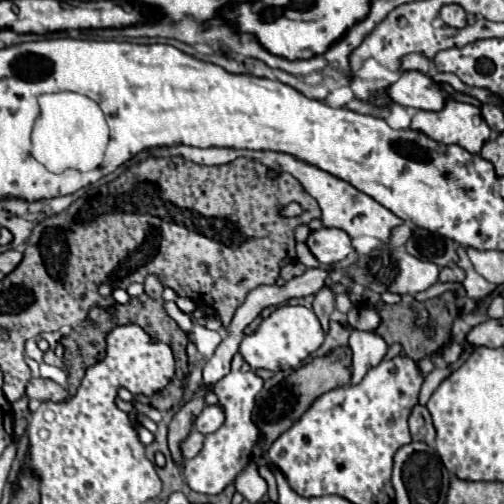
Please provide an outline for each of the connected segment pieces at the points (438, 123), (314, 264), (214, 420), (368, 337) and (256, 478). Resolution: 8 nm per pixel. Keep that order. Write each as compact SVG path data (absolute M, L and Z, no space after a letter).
M449 99L445 109L441 109L441 111L417 111L413 115L411 129L425 133L427 137L431 137L439 143L459 145L459 147L467 149L469 153L479 153L481 147L489 141L489 135L491 135L489 125L481 117L481 109L471 105L471 103L461 103L461 101L455 101L455 99Z
M297 243L297 259L309 269L323 269L323 265L311 255L311 251L307 249L305 243Z
M205 405L201 415L195 419L193 429L203 435L209 435L209 433L215 433L223 425L223 419L225 417L223 417L219 405Z
M353 329L351 337L349 337L349 347L353 351L353 377L351 383L359 383L365 373L379 365L383 361L383 357L387 355L387 343L383 337L379 337L377 333L369 333L369 331L357 331Z
M249 463L235 481L235 489L249 501L259 503L267 495L267 483L257 471L257 463Z

